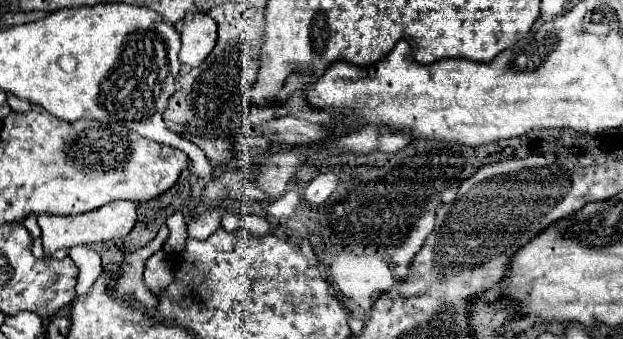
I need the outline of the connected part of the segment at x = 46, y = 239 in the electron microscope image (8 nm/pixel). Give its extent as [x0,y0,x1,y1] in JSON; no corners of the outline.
[37,201,137,255]

